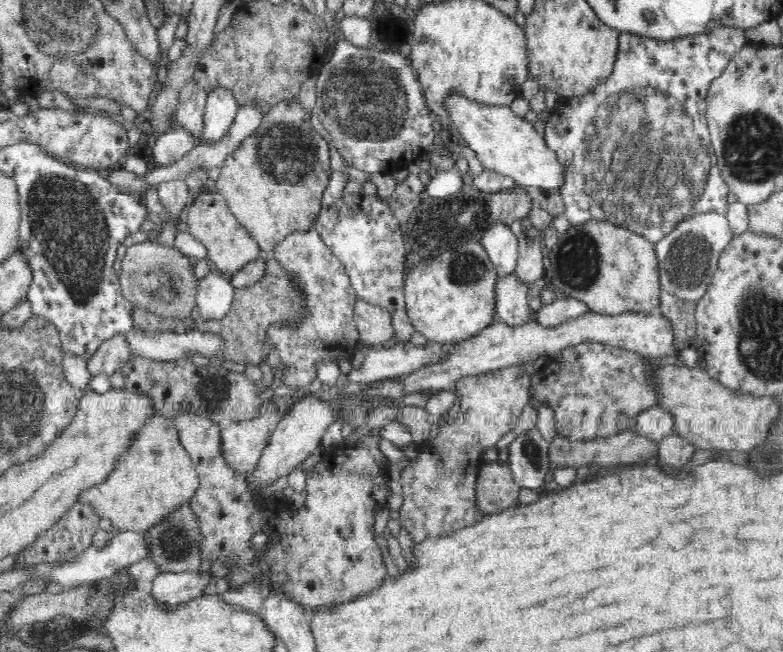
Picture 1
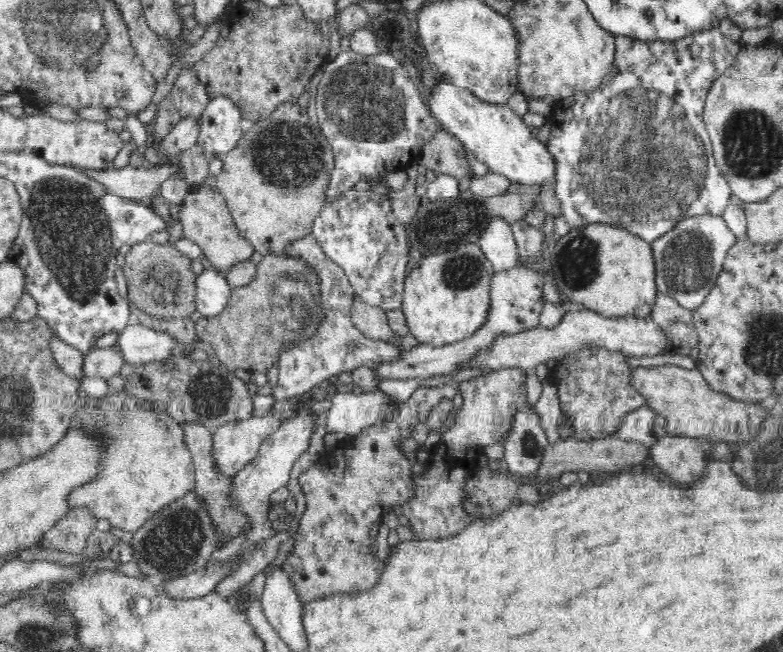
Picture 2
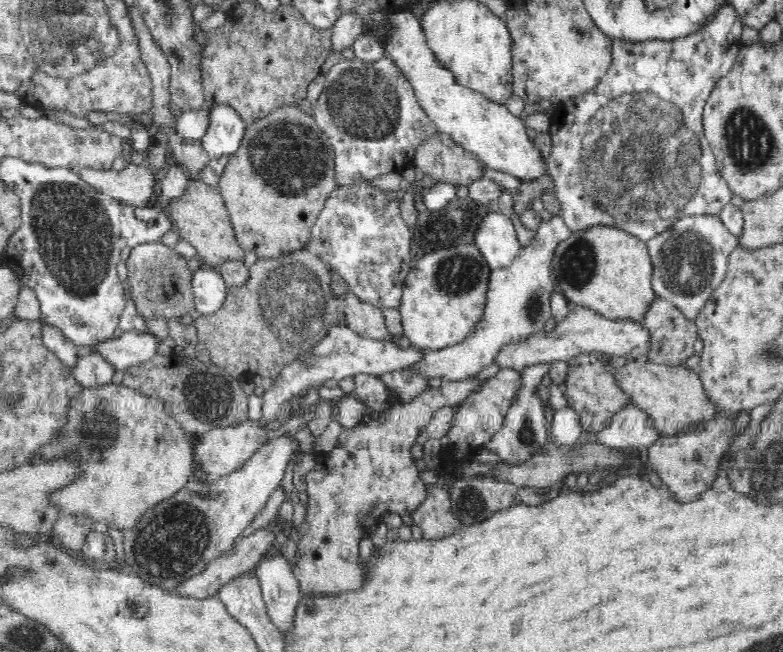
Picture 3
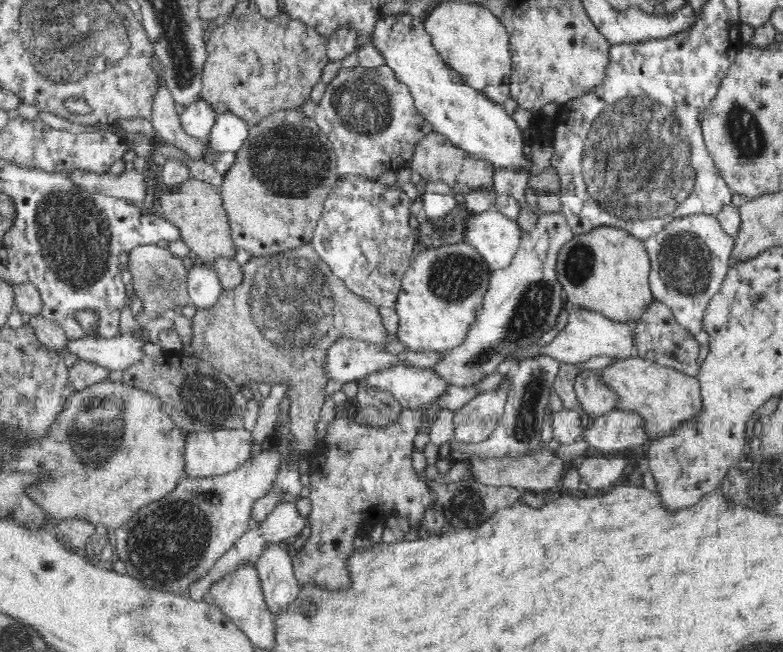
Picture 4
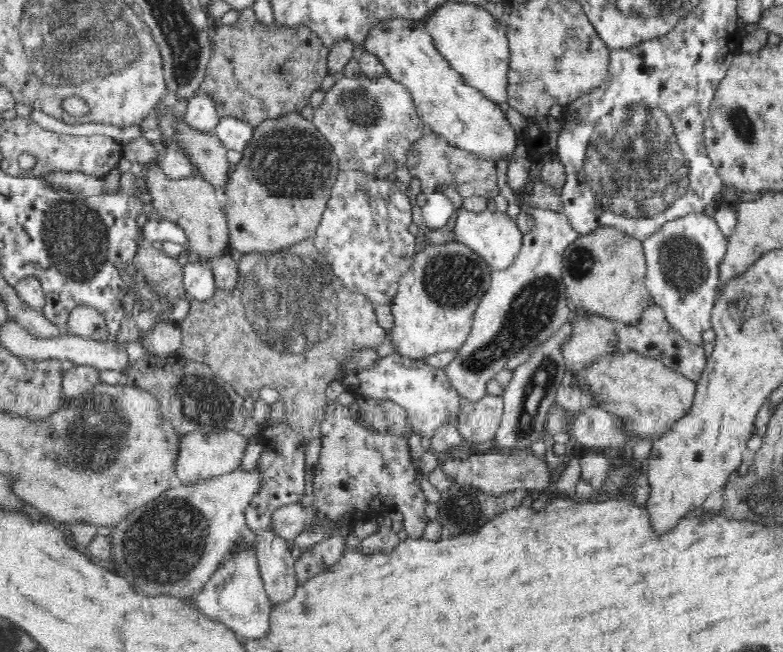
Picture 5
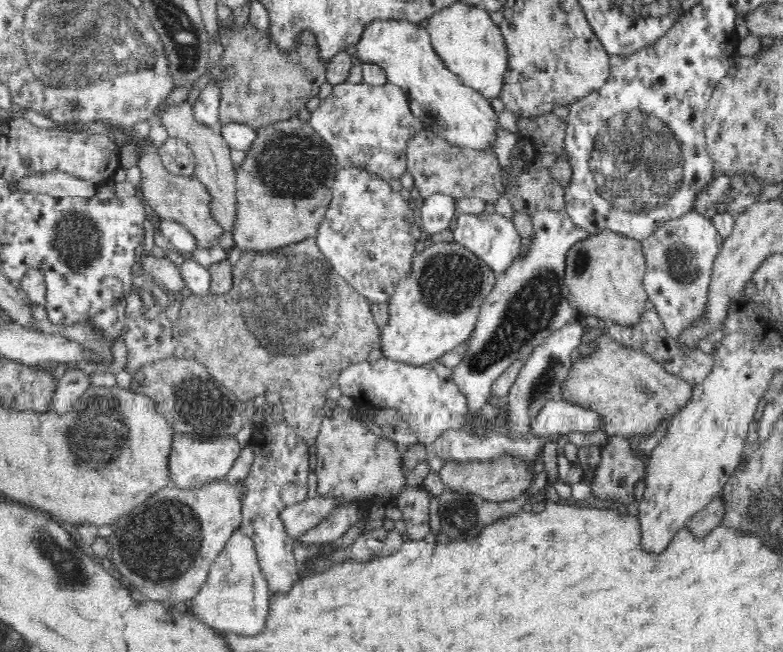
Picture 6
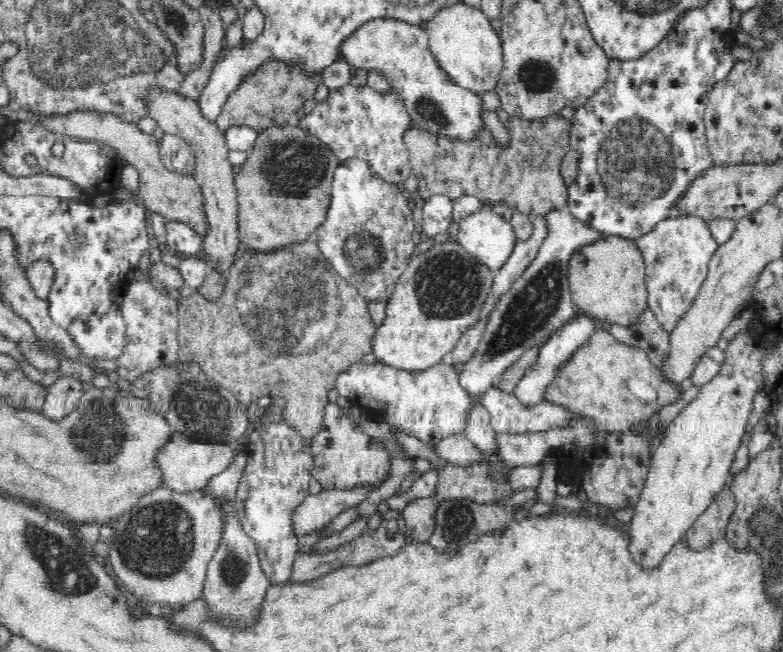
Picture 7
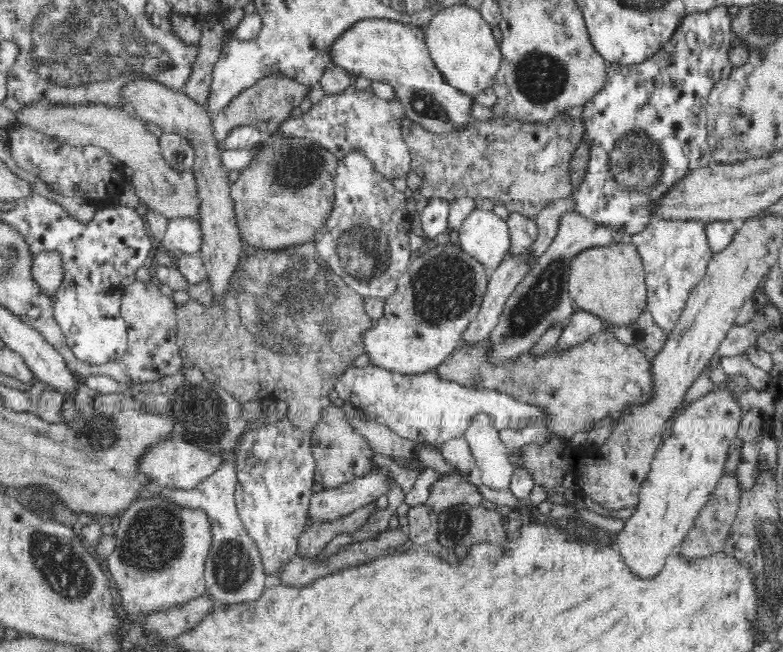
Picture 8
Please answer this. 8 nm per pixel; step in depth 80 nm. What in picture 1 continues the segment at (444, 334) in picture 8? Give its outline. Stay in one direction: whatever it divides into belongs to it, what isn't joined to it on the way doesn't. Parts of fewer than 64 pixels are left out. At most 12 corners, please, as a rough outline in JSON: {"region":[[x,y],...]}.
{"region":[[470,242],[405,277],[406,312],[428,342],[496,320],[500,274]]}

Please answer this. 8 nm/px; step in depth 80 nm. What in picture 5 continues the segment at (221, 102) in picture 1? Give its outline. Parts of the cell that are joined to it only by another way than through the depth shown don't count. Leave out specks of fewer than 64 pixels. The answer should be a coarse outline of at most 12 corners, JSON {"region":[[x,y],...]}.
{"region":[[224,115],[212,133],[227,151],[243,152],[253,127]]}

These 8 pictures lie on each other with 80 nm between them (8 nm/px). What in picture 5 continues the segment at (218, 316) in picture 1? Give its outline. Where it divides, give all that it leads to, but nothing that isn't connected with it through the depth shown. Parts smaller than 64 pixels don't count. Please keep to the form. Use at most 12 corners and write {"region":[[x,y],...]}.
{"region":[[190,259],[183,286],[192,300],[208,302],[218,289],[210,265]]}

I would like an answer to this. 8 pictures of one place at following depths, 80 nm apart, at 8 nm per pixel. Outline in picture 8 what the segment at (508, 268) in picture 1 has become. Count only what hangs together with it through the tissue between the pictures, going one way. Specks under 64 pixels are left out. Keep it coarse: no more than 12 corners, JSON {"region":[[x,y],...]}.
{"region":[[474,209],[460,248],[494,270],[510,249],[506,221]]}

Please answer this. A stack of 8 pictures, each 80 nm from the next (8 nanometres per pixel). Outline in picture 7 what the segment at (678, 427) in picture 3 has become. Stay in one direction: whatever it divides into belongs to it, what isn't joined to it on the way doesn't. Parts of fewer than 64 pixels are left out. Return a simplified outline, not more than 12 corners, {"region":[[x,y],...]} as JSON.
{"region":[[604,326],[542,400],[610,433],[636,430],[680,390]]}

